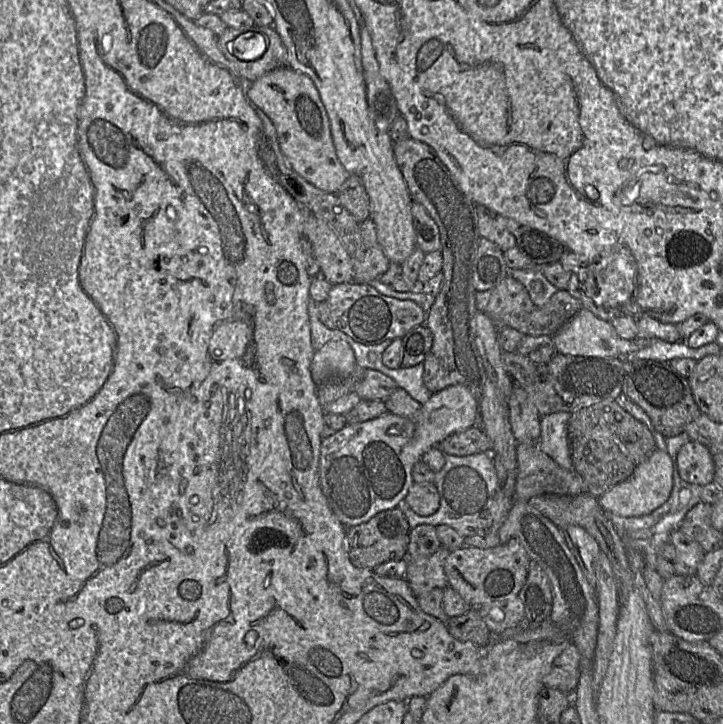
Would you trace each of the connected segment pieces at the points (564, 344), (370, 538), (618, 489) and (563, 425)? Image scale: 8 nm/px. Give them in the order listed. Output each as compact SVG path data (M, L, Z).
M582 308L575 316L567 321L552 339L557 353L583 357L618 357L627 356L638 351L652 339L623 339L621 338L611 322L600 319L591 311Z
M398 507L381 511L365 523L347 527L346 547L351 563L373 570L384 562L406 559L410 530L407 519Z
M656 449L639 464L625 481L613 486L598 498L600 506L623 517L638 517L650 514L669 498L673 488L674 461L666 450Z
M556 412L540 418L539 449L566 470L574 470L571 460L567 425L571 413Z

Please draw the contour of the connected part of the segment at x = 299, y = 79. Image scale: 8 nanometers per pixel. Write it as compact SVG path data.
M281 66L251 81L246 97L272 121L287 164L316 188L336 193L349 172L337 157L329 117L311 78L288 66Z

